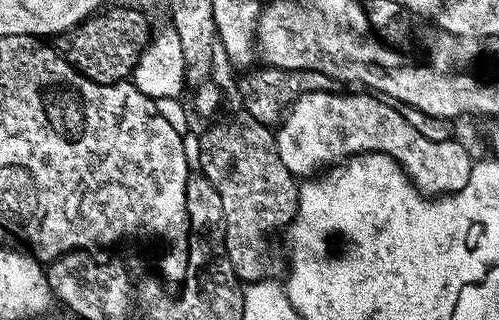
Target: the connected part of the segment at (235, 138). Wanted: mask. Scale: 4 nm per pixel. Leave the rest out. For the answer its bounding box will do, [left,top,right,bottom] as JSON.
[199,110,299,284]

